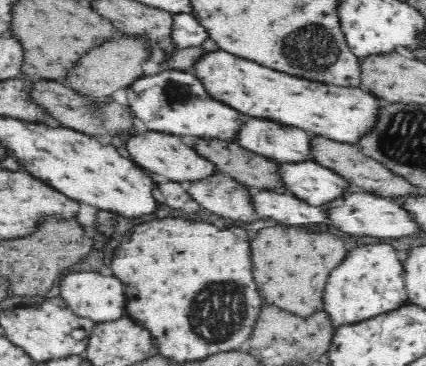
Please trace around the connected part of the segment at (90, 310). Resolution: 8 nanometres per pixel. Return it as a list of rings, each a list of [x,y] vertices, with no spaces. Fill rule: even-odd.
[[[73,273],[61,281],[61,297],[79,317],[87,317],[95,323],[115,321],[125,315],[125,287],[115,277],[103,277],[99,273]]]

